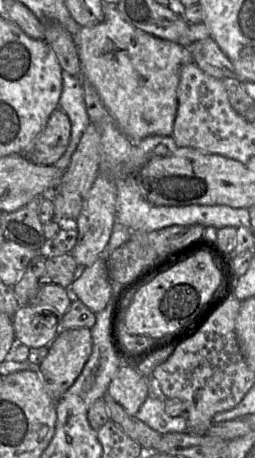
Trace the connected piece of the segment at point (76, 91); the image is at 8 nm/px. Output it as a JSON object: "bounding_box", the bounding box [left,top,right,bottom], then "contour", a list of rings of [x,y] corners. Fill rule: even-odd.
{"bounding_box":[54,70,90,171],"contour":[[[62,70],[62,93],[59,107],[70,119],[71,136],[66,152],[54,166],[65,171],[70,164],[71,157],[83,133],[90,124],[90,119],[85,105],[84,90],[80,78],[72,76],[64,70]]]}

